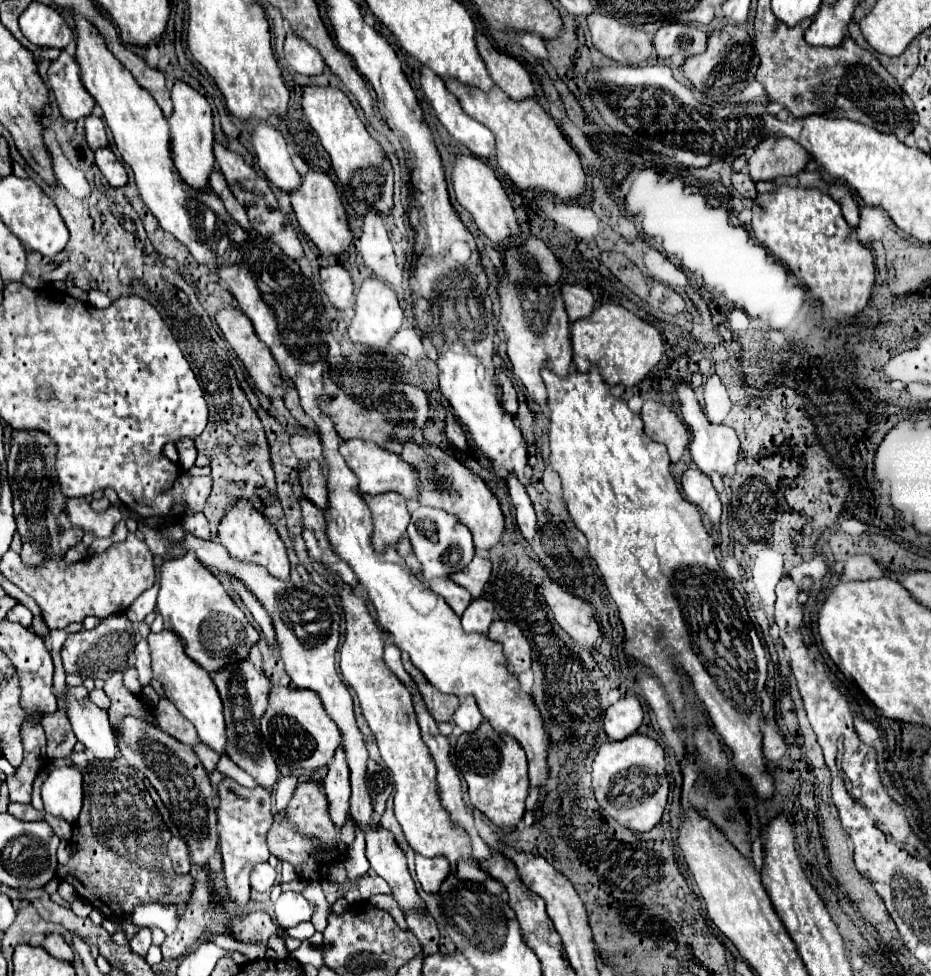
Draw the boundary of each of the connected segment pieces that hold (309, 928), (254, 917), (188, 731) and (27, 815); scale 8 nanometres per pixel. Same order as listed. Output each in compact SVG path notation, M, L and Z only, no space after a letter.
M300 922L298 926L288 928L288 934L290 934L292 938L298 938L298 940L306 940L306 938L310 938L314 932L316 932L316 930L314 930L312 922Z
M250 912L232 922L234 938L242 942L266 942L272 934L280 934L266 912Z
M166 698L160 700L160 704L154 710L154 718L156 718L156 724L164 732L168 732L170 736L174 736L182 744L188 744L192 748L200 744L196 728L176 710L176 706L170 700L166 700Z
M12 802L12 804L8 806L8 812L10 812L12 816L20 818L20 820L42 820L42 818L44 818L38 810L34 810L32 804L16 804L16 802Z

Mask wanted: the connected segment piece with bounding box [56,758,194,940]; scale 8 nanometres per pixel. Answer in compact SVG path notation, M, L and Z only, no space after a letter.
M94 758L82 770L82 776L84 808L72 828L72 856L64 866L56 868L56 876L68 880L80 898L118 924L128 940L140 930L132 922L132 912L138 904L176 904L180 906L180 918L194 890L194 878L190 874L180 876L172 868L166 852L166 824L144 784L144 776L128 766L124 758Z

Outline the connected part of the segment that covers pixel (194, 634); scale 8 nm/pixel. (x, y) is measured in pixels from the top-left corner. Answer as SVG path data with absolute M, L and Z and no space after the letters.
M186 552L184 556L162 564L158 612L164 618L164 628L176 632L182 638L186 654L210 674L216 674L238 660L246 660L250 648L260 640L254 624L248 622L246 614L234 604L220 580L198 562L194 552Z

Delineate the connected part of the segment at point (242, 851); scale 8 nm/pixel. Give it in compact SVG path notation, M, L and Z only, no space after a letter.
M232 778L220 782L218 790L218 834L220 834L220 852L224 858L224 876L230 900L240 906L246 906L250 900L250 872L256 864L268 862L270 850L266 846L266 832L274 822L270 792L262 786L244 788Z

